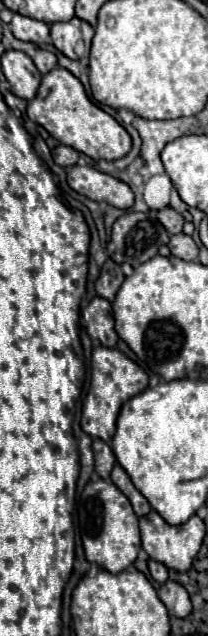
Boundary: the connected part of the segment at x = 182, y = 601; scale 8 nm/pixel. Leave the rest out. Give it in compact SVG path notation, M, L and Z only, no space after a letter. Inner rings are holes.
M167 580L165 584L161 584L159 588L159 598L163 600L163 604L167 606L167 610L177 616L177 618L185 618L191 612L191 600L187 590L173 580Z

